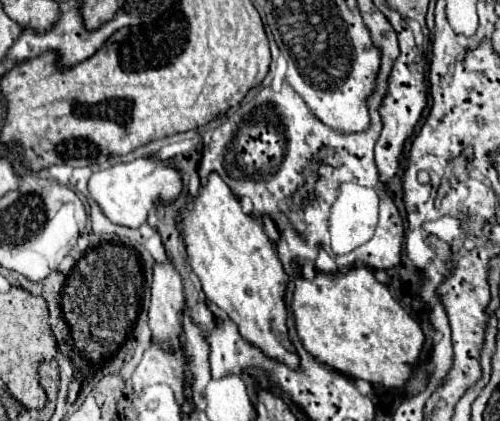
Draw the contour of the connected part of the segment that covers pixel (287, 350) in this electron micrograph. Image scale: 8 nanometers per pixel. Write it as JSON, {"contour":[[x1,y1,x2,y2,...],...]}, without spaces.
{"contour":[[215,173,209,175,207,185,199,187,197,203,195,203,195,209,191,211,191,215,189,215,187,205,183,207,183,211,181,211,181,237,187,245,187,255,189,255,191,267,199,275,207,299,213,301,215,305,219,305,229,315,229,319,239,327,241,337,245,341,249,341,253,347,261,349,263,355,287,365,289,369,299,369,301,359,299,359,293,343,289,341,287,325,285,325,285,321,287,321,285,289,287,289,289,277,283,271,283,265,277,257,277,251,271,245,269,237,265,235,263,227,251,215,245,215,241,211,237,197,231,193,231,189,225,185,225,181,219,175,215,175]]}

